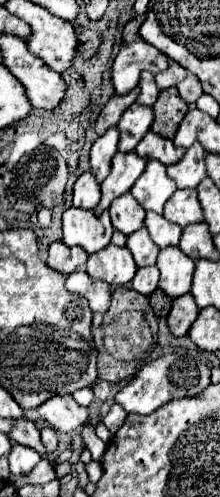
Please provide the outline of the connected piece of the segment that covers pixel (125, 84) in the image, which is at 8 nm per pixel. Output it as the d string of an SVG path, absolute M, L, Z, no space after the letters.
M136 16L124 26L122 46L112 66L112 84L116 88L116 94L128 94L138 84L142 70L158 74L168 68L168 56L164 56L154 46L148 46L140 38L140 24L142 20Z

